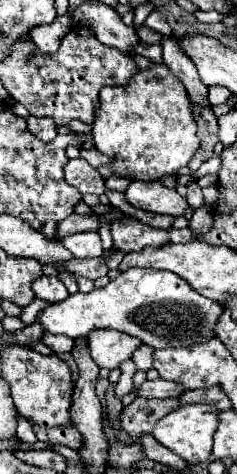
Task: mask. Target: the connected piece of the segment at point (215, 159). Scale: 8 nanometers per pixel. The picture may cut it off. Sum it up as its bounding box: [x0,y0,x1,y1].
[194,154,221,179]

